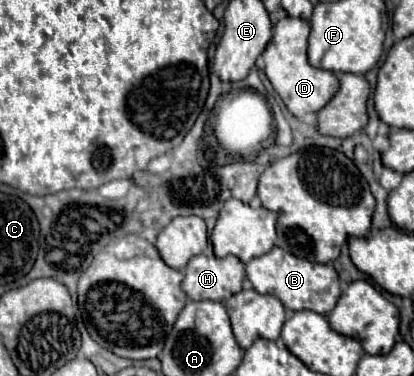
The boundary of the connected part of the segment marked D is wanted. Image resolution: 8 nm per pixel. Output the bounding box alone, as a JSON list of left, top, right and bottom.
[263,16,339,116]

